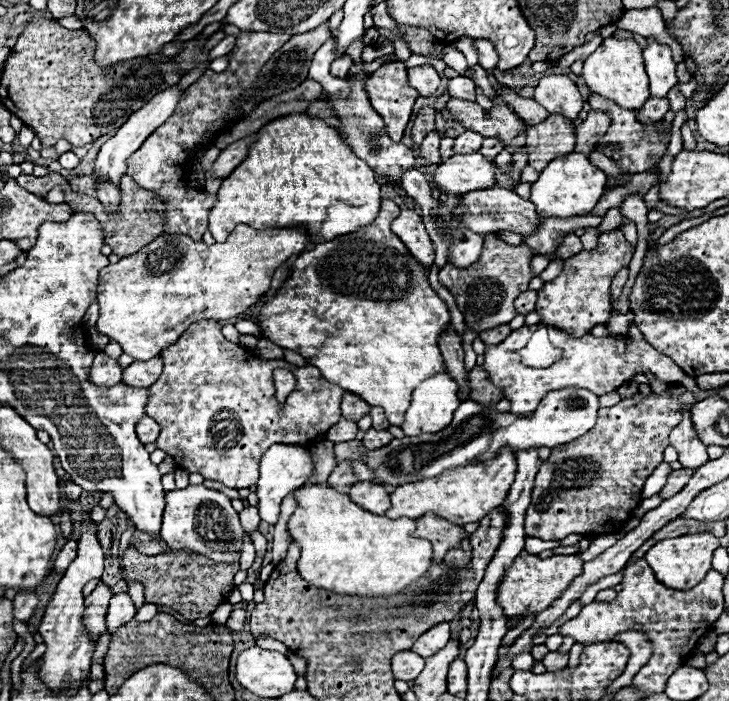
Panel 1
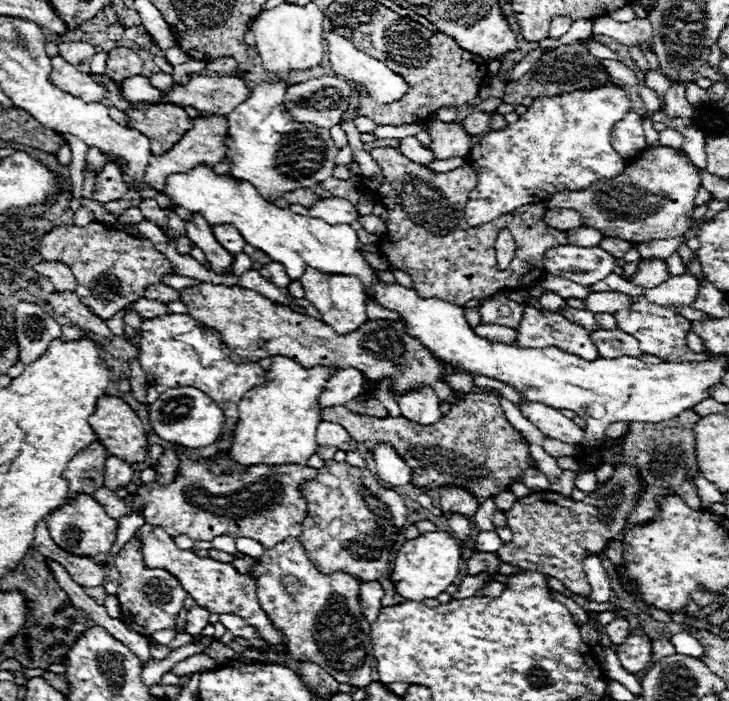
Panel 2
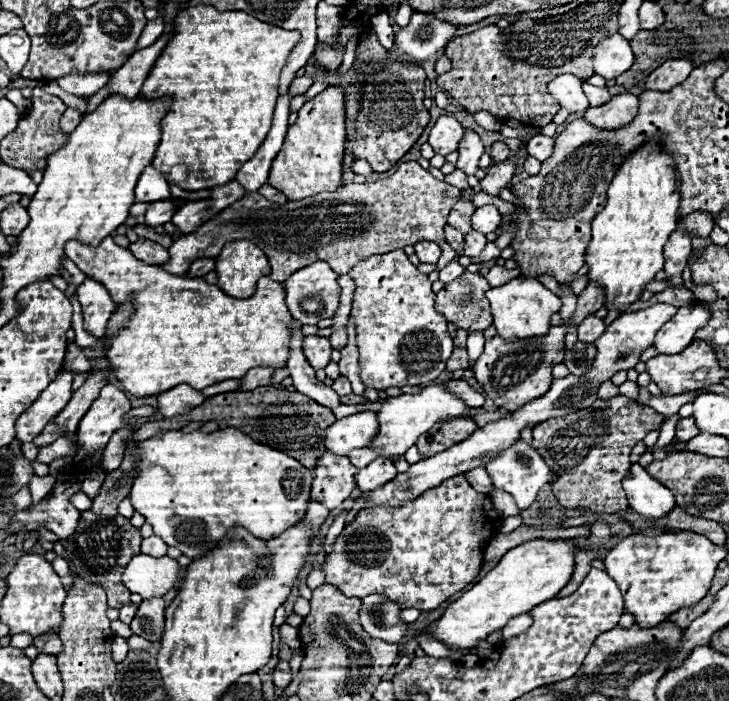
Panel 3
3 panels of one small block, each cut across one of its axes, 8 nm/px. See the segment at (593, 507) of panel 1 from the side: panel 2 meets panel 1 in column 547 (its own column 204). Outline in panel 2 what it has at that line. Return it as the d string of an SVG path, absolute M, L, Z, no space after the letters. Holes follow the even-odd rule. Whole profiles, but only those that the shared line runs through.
M174 446L174 452L180 458L180 470L172 484L160 486L160 484L140 484L134 492L132 508L138 516L142 516L148 524L164 528L170 536L186 534L192 540L212 540L216 536L234 536L234 538L252 538L260 542L264 548L274 548L276 544L284 542L286 538L298 538L300 536L300 524L306 516L306 500L300 492L300 484L316 478L316 468L300 466L300 464L284 464L284 466L250 466L240 468L232 464L228 458L222 460L198 460L190 462L184 452L184 448Z

